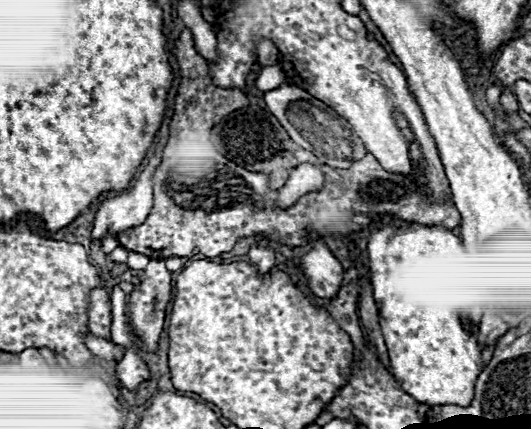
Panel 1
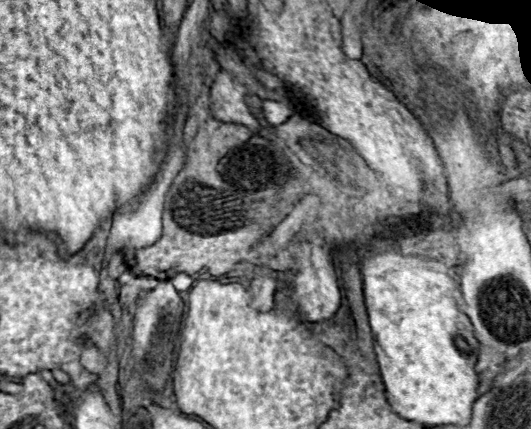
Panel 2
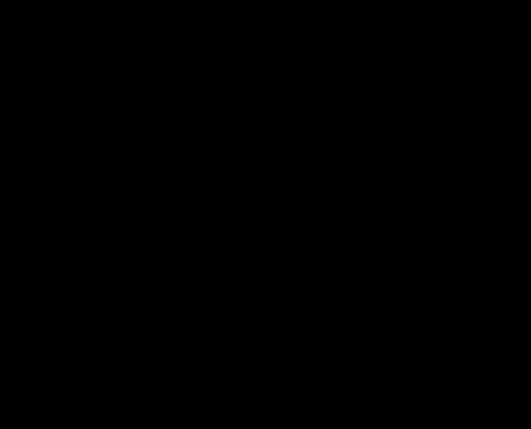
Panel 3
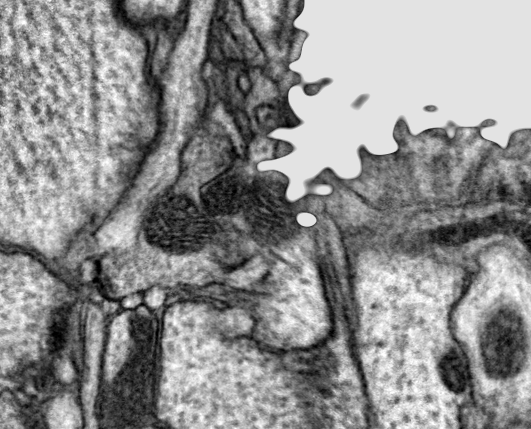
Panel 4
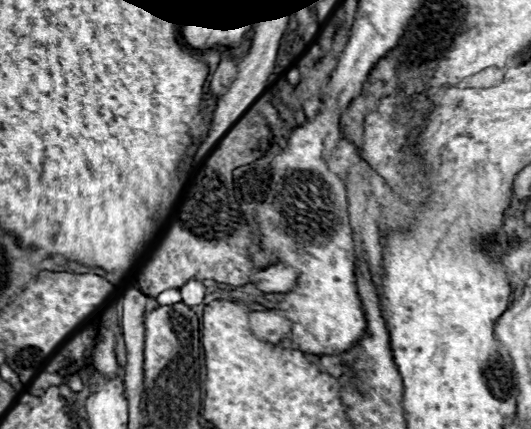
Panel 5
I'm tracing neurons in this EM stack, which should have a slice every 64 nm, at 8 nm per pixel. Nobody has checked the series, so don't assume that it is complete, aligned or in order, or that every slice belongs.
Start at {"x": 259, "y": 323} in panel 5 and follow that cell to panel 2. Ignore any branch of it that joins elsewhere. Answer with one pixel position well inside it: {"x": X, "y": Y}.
{"x": 263, "y": 286}

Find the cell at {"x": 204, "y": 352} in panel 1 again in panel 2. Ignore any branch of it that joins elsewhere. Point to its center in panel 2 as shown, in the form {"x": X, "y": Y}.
{"x": 266, "y": 386}

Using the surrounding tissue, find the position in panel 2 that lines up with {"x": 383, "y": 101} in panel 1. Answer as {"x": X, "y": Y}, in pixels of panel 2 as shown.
{"x": 396, "y": 138}

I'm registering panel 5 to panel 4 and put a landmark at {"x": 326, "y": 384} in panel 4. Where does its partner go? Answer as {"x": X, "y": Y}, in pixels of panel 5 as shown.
{"x": 366, "y": 388}

